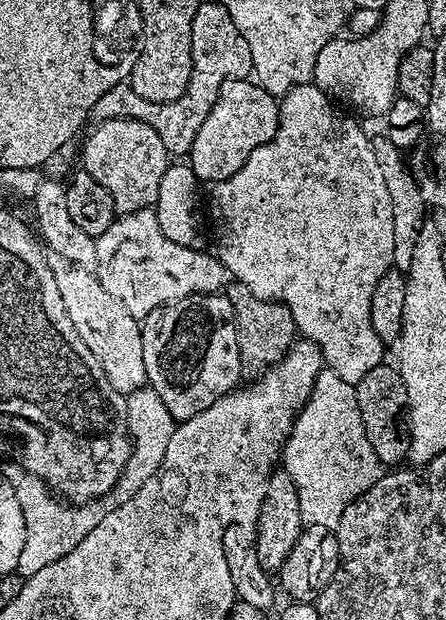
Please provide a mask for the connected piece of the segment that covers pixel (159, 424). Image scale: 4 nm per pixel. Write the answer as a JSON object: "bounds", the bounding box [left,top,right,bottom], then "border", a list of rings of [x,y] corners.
{"bounds":[18,387,176,579],"border":[[[149,387],[134,389],[132,393],[126,394],[127,399],[127,434],[131,436],[131,454],[127,460],[123,474],[117,479],[115,488],[110,494],[97,501],[84,501],[82,503],[62,503],[56,509],[51,509],[52,498],[42,497],[39,493],[18,494],[21,503],[21,511],[25,515],[25,547],[21,547],[21,559],[19,560],[18,574],[26,579],[37,575],[41,567],[49,567],[49,563],[57,563],[101,519],[107,514],[108,509],[128,501],[137,491],[141,491],[141,486],[145,484],[145,479],[150,479],[153,474],[161,468],[161,459],[165,459],[165,451],[169,447],[169,439],[173,435],[176,422],[169,411],[165,411],[165,403],[161,403],[161,395]]]}

